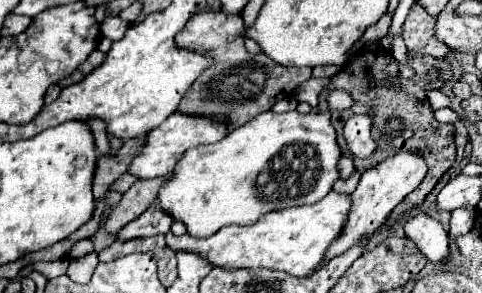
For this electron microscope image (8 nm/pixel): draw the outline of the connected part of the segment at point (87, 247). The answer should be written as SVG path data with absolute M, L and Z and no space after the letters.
M82 239L82 241L74 243L74 247L66 253L66 257L74 257L74 259L78 259L78 257L84 257L84 255L88 255L88 253L92 253L92 251L94 251L92 241L90 241L90 239Z

